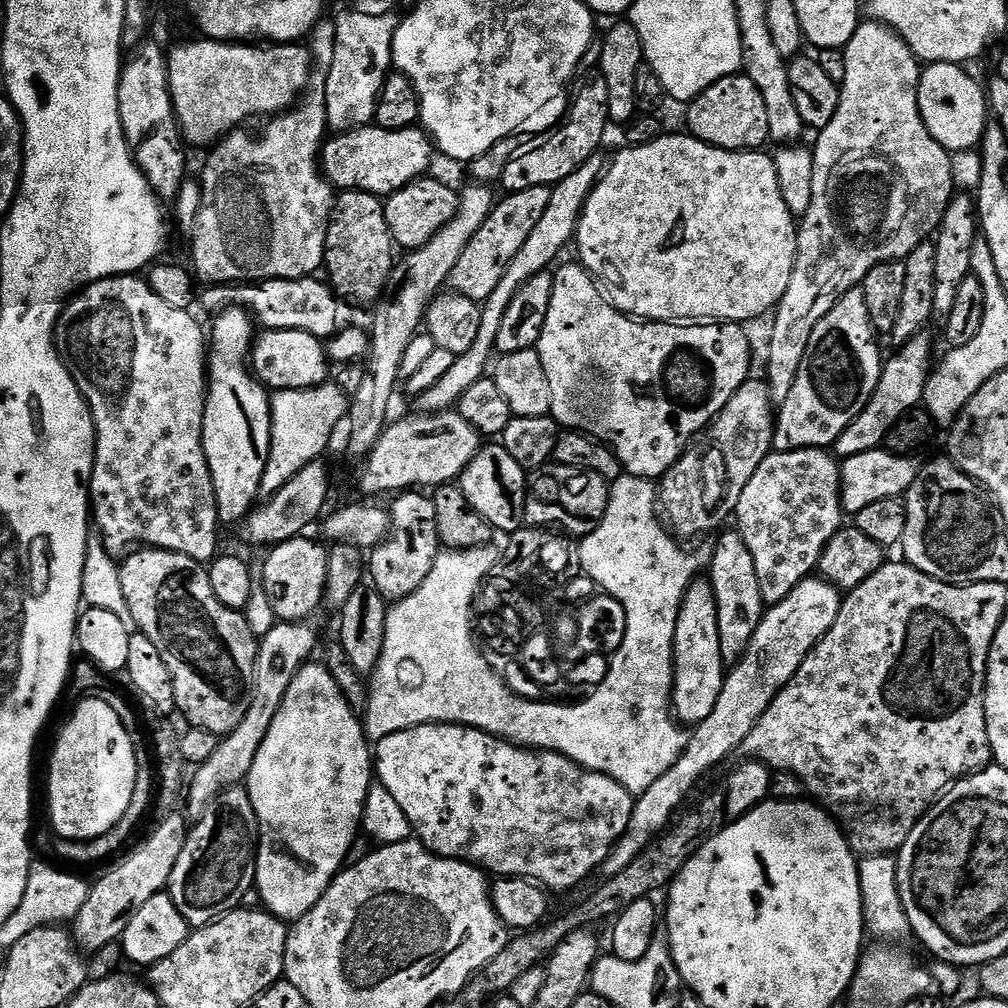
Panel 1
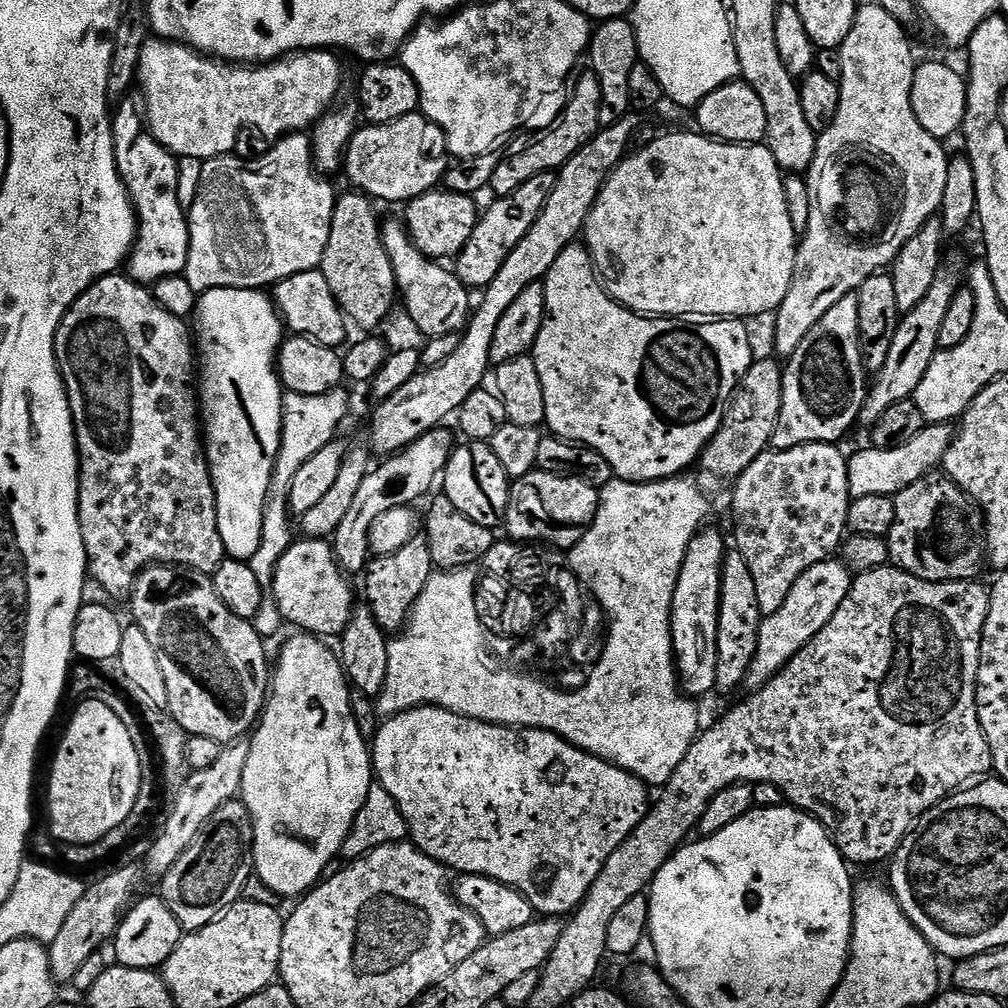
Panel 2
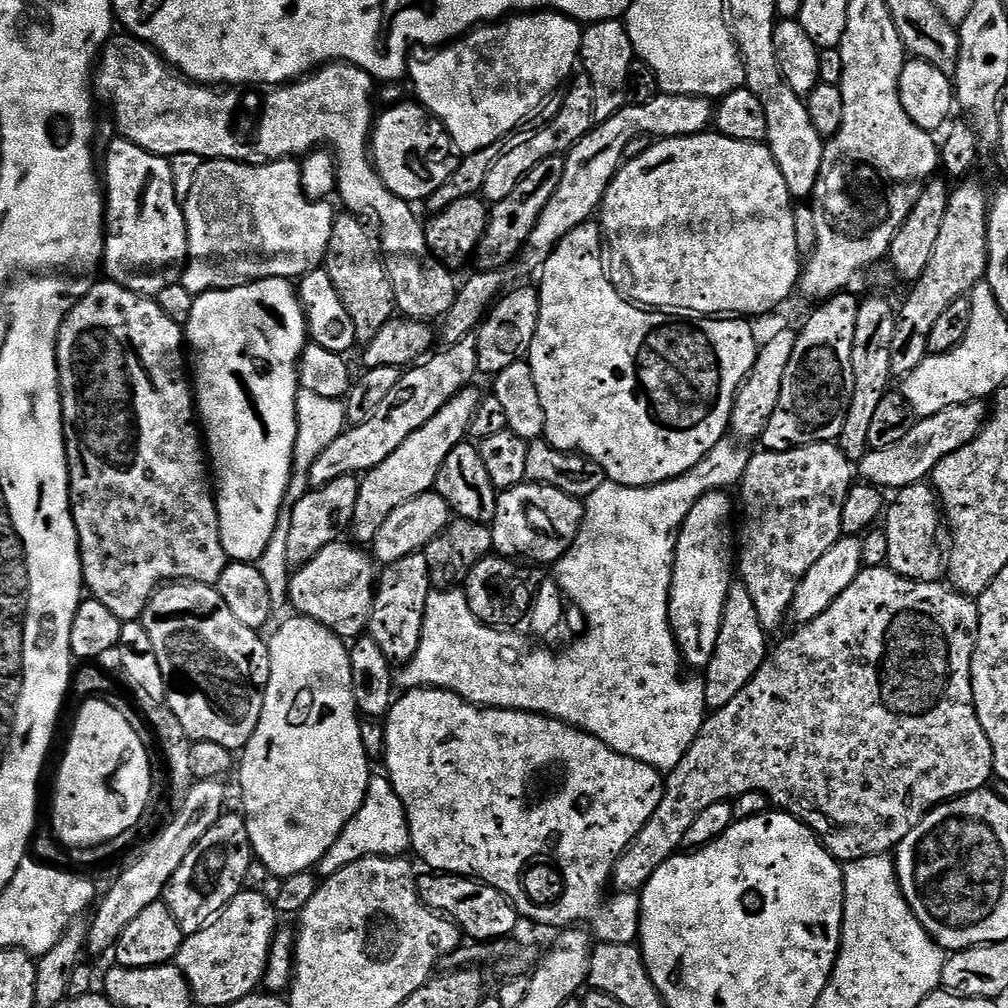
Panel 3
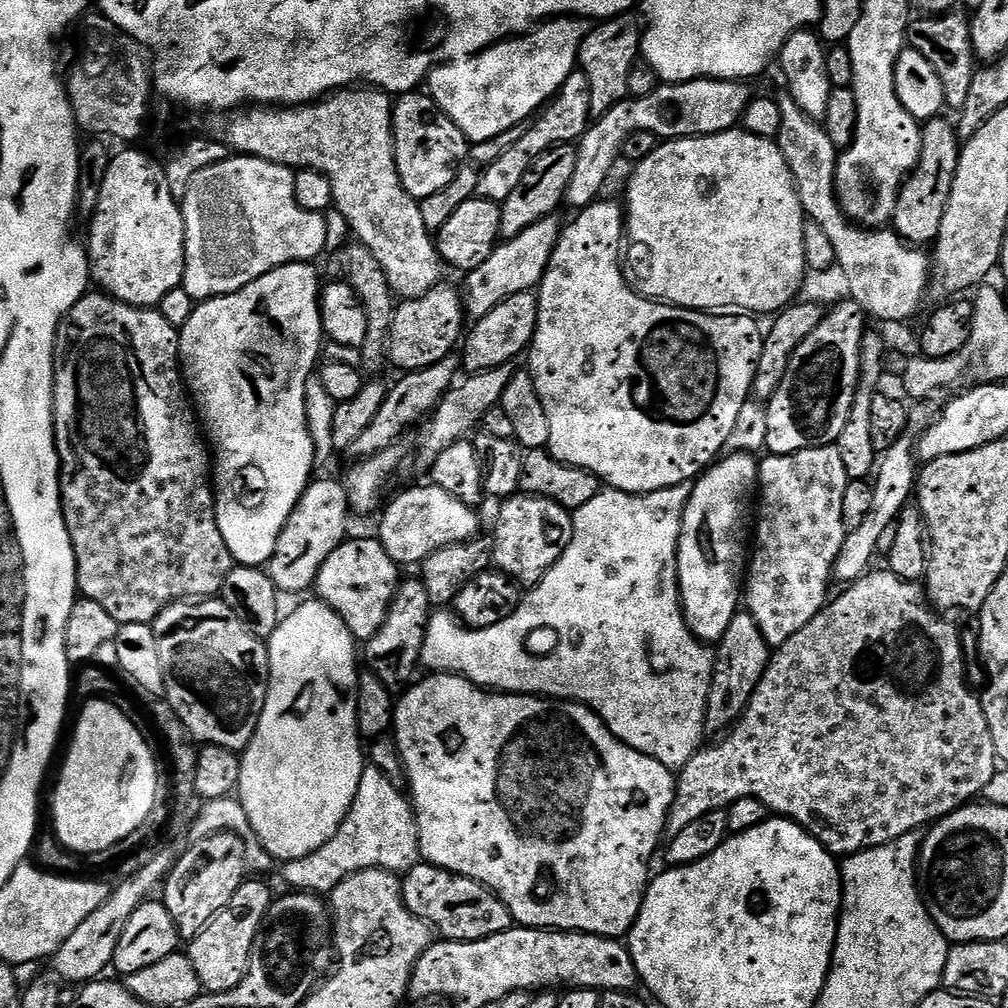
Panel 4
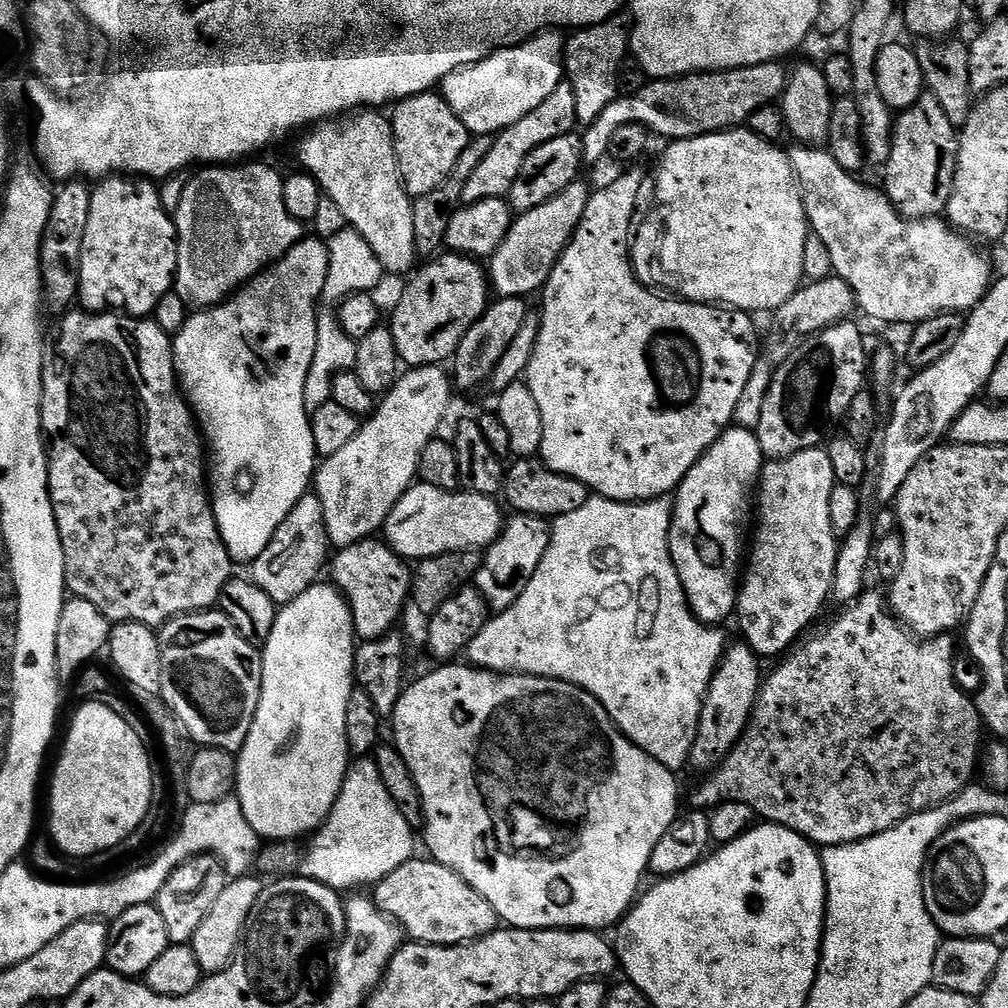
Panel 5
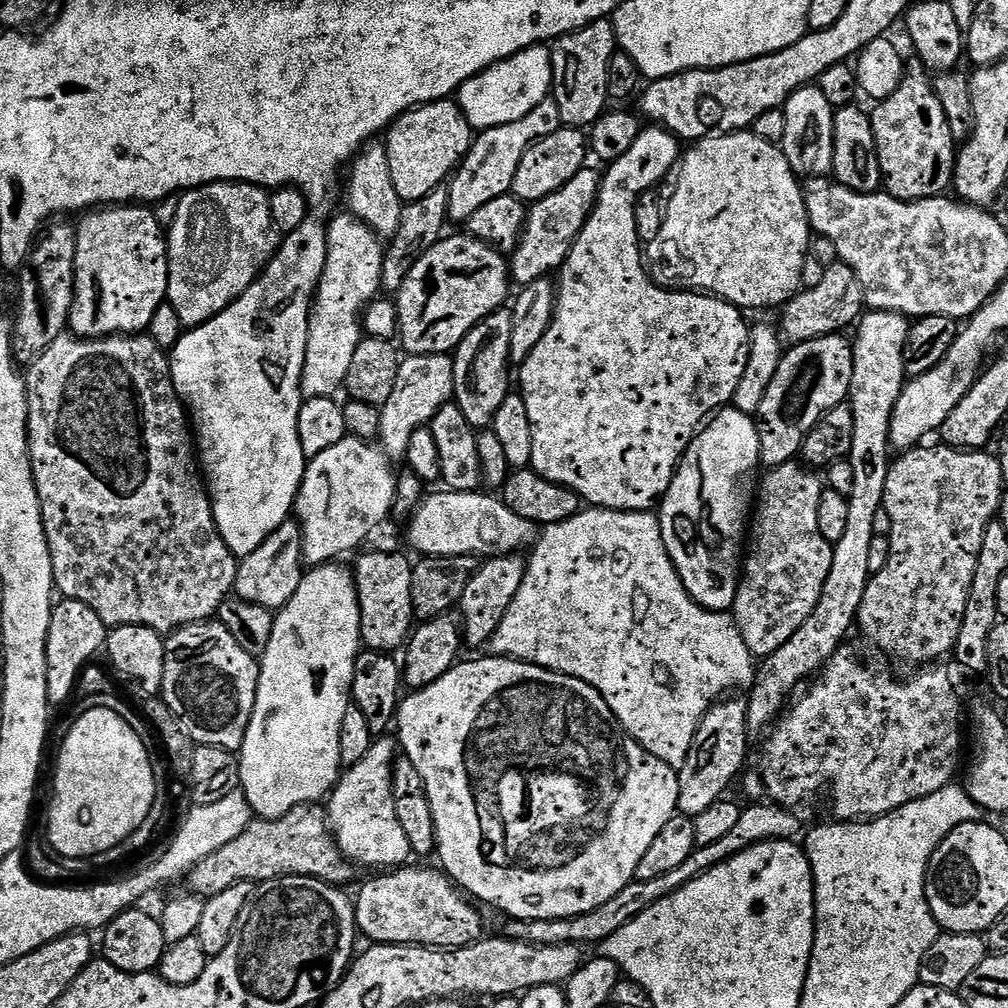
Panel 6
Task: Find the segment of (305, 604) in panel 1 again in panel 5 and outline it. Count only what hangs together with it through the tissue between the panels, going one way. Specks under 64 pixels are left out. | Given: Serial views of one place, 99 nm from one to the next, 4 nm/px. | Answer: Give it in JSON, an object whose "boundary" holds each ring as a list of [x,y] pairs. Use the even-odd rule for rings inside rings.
{"boundary":[[[380,538],[360,540],[349,548],[339,549],[331,557],[331,579],[348,601],[356,634],[361,641],[377,640],[395,629],[392,627],[395,626],[396,619],[403,614],[404,603],[409,603],[412,590],[413,573],[410,568],[408,572],[407,567],[409,568],[409,565]]]}

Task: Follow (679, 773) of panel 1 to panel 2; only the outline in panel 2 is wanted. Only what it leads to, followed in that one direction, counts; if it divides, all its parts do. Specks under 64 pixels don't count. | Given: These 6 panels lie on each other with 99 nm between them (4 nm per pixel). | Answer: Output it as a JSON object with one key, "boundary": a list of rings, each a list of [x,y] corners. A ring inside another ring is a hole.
{"boundary":[[[829,558],[820,564],[810,566],[798,582],[794,582],[794,590],[786,597],[786,602],[778,614],[770,614],[760,621],[760,633],[758,634],[758,650],[754,654],[754,662],[750,662],[750,670],[746,674],[743,687],[749,693],[757,692],[766,682],[776,677],[776,673],[783,670],[798,654],[798,650],[806,647],[812,639],[834,618],[838,606],[846,598],[846,594],[852,589],[854,576],[847,566],[839,559]]]}

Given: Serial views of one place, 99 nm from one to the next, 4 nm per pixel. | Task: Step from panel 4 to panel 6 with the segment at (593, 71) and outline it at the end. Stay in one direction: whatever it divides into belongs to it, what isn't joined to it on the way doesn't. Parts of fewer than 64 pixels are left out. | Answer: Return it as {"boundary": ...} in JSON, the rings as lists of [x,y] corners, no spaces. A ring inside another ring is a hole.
{"boundary":[[[611,19],[596,20],[576,32],[567,32],[551,45],[552,91],[550,94],[558,102],[558,110],[562,113],[562,125],[588,130],[596,123],[599,116],[604,115],[610,104],[606,90],[606,74],[610,74],[610,58],[617,50],[616,31],[612,29]]]}

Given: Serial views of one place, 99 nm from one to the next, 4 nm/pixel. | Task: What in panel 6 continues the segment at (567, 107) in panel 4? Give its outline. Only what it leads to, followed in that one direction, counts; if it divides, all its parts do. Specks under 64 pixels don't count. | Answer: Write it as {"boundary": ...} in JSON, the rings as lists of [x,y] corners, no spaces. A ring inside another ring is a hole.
{"boundary":[[[551,94],[526,118],[518,118],[518,122],[510,122],[506,126],[485,128],[473,139],[470,150],[464,155],[464,161],[451,177],[448,189],[449,221],[466,222],[480,207],[494,198],[509,195],[514,182],[514,174],[518,174],[518,162],[522,162],[522,154],[534,142],[546,138],[546,134],[554,134],[554,130],[562,127],[562,113],[558,110],[558,102]]]}

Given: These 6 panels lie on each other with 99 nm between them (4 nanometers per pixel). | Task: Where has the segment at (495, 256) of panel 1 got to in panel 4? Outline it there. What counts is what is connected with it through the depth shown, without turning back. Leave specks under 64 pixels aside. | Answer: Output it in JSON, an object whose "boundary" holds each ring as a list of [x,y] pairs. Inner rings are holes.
{"boundary":[[[562,144],[558,148],[550,148],[536,160],[527,165],[523,178],[518,186],[508,188],[508,197],[500,204],[500,234],[501,237],[511,238],[522,234],[534,222],[553,215],[559,204],[565,203],[564,195],[570,186],[570,178],[574,178],[576,165],[576,148],[572,144]]]}

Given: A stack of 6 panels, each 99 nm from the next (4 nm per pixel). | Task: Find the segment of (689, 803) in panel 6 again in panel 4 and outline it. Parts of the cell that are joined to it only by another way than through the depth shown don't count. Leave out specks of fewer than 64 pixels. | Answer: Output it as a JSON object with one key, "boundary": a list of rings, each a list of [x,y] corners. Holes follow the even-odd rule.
{"boundary":[[[740,610],[730,622],[730,626],[726,626],[726,634],[719,640],[715,653],[716,665],[706,702],[704,726],[709,733],[720,731],[723,733],[731,729],[746,710],[768,665],[770,649],[768,643],[760,636],[759,630],[756,629],[756,623],[752,621],[751,614],[747,610]]]}

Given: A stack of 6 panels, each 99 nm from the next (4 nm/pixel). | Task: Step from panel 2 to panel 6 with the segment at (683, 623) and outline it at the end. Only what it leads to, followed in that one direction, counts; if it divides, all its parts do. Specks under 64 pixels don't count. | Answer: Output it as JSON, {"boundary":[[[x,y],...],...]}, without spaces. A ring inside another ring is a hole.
{"boundary":[[[733,406],[721,408],[690,442],[680,465],[676,467],[668,493],[658,505],[664,545],[684,583],[684,589],[690,593],[694,603],[712,612],[728,612],[736,600],[736,588],[742,575],[742,557],[746,552],[746,533],[754,508],[754,489],[758,484],[755,472],[760,467],[757,421]]]}

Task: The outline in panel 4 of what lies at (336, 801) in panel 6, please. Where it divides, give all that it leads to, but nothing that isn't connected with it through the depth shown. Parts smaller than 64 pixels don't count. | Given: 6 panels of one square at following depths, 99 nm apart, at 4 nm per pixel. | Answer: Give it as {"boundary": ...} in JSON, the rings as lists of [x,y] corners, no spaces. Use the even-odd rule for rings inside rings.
{"boundary":[[[368,766],[362,774],[362,782],[358,782],[358,794],[354,794],[354,802],[334,838],[326,842],[314,854],[306,854],[306,858],[289,860],[283,865],[284,880],[289,889],[309,894],[330,894],[338,886],[338,882],[345,880],[350,874],[361,872],[367,868],[381,868],[387,872],[403,874],[416,864],[421,863],[420,843],[416,829],[416,814],[412,810],[409,797],[399,792],[397,785],[382,770]]]}

